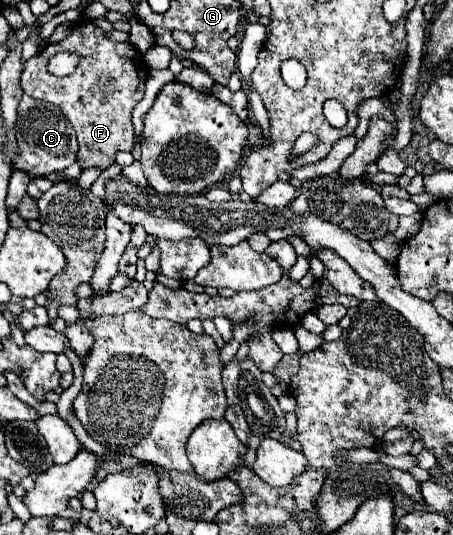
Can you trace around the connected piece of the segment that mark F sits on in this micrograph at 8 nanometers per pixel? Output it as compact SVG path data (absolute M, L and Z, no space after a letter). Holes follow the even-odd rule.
M93 22L77 24L69 38L57 44L47 44L39 54L31 56L23 68L21 88L25 94L55 104L67 116L71 126L77 132L79 154L77 162L81 170L99 168L105 170L115 162L117 152L133 150L133 124L131 112L135 104L145 94L145 80L149 68L141 68L141 56L137 48L129 42L111 42L105 32L97 28ZM71 50L81 54L81 62L77 70L67 78L57 78L47 72L47 60L53 52Z

